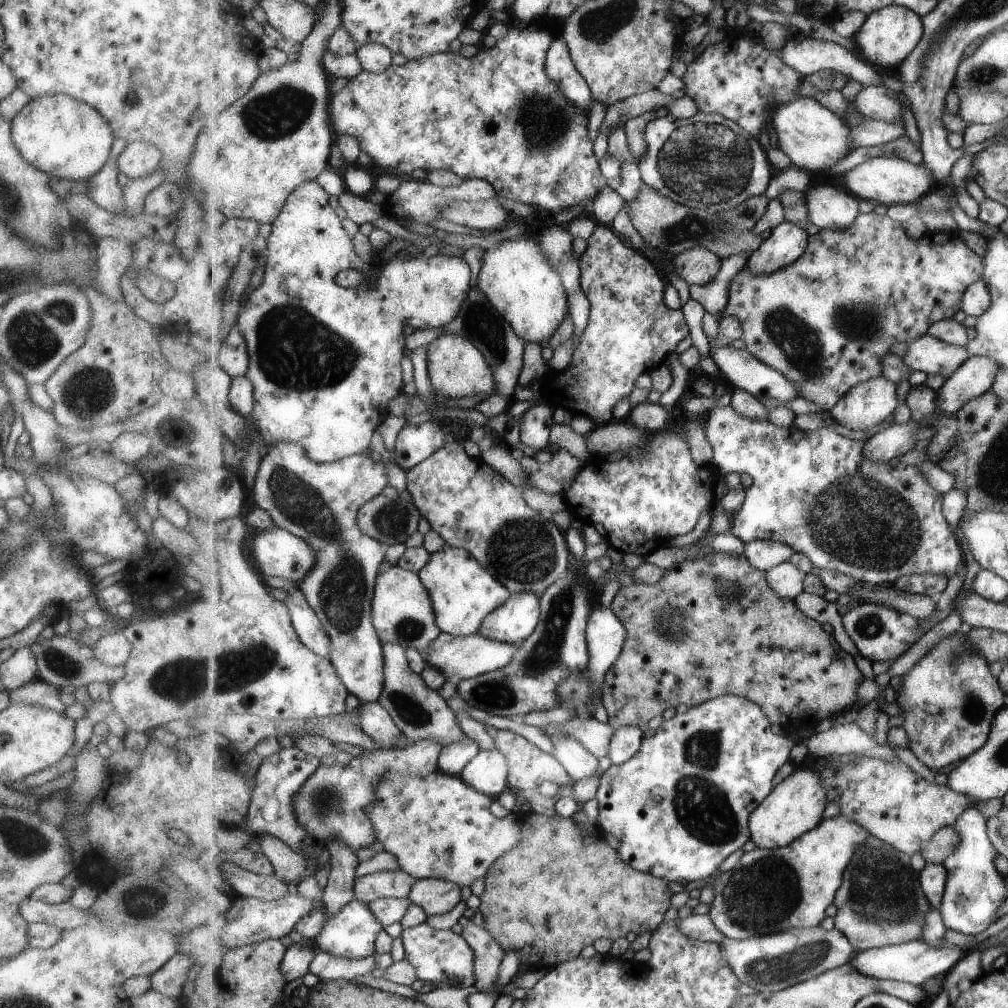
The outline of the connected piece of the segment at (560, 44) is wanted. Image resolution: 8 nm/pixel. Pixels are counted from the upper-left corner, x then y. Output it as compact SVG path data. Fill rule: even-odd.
M557 35L547 53L546 71L566 97L588 114L588 108L595 98L589 83L575 66L568 44L560 35Z

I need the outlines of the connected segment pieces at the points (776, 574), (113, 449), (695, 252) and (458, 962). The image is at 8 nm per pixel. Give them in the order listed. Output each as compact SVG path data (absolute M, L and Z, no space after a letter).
M790 560L768 570L769 584L774 588L777 595L791 599L792 601L805 591L804 580L806 572L797 568Z
M125 431L109 439L109 454L120 463L135 463L151 450L150 440L142 434Z
M699 244L670 259L674 272L689 286L709 284L721 270L723 261L714 252Z
M425 921L420 925L403 929L401 933L405 958L416 968L416 978L429 981L435 987L459 987L467 989L476 981L474 948L462 934L450 930L435 930Z

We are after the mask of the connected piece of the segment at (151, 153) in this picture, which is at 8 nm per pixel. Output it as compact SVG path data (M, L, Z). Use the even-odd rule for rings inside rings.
M129 141L116 158L118 172L133 180L148 175L160 162L160 150L147 141Z

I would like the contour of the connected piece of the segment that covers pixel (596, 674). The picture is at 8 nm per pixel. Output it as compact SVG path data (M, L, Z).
M600 607L593 611L586 630L590 652L588 672L594 677L596 690L601 691L607 671L619 660L628 632L621 618L612 607Z

